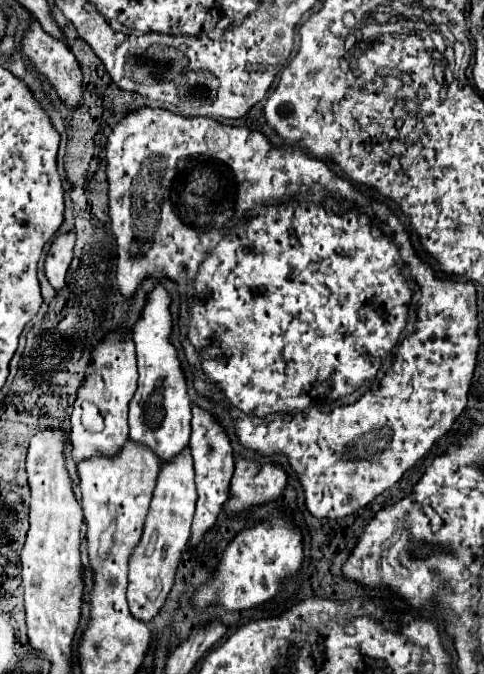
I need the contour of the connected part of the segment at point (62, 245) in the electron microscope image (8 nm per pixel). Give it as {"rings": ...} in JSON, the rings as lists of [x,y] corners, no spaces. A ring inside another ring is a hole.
{"rings":[[[74,229],[64,233],[64,235],[58,235],[58,237],[54,237],[50,251],[46,255],[46,277],[56,291],[60,291],[66,283],[64,279],[66,279],[66,271],[68,271],[70,261],[72,261],[74,241],[76,241]]]}

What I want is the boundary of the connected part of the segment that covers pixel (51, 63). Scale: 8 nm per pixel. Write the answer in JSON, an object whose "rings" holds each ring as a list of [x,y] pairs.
{"rings":[[[32,21],[30,23],[30,29],[24,37],[24,43],[22,43],[22,49],[24,53],[28,55],[28,59],[34,63],[34,69],[38,73],[42,73],[50,83],[52,87],[58,91],[58,95],[66,101],[66,105],[72,105],[72,107],[78,107],[80,103],[80,97],[82,97],[82,71],[74,59],[74,55],[66,49],[66,45],[62,45],[62,41],[54,39],[52,35],[48,35],[38,21]]]}

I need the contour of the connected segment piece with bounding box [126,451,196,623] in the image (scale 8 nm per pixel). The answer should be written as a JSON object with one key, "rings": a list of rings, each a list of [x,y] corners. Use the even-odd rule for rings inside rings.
{"rings":[[[186,451],[182,453],[182,457],[178,457],[178,461],[174,461],[174,465],[166,465],[166,469],[160,469],[150,511],[146,517],[146,525],[144,525],[144,535],[130,557],[128,593],[126,593],[128,607],[132,617],[142,623],[150,623],[158,615],[174,585],[176,567],[182,559],[182,553],[188,547],[194,505],[196,505],[194,465],[190,461],[190,451]]]}

